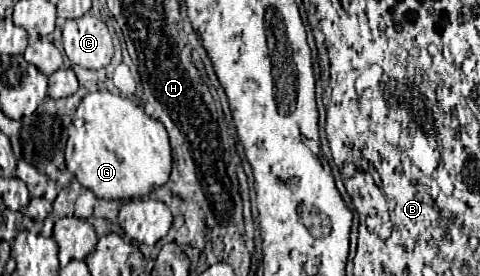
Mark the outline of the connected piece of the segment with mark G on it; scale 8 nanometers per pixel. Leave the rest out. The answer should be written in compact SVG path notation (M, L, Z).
M103 89L81 99L67 139L65 161L77 181L99 199L131 199L149 195L167 183L171 173L171 147L161 121L145 115L131 99Z

